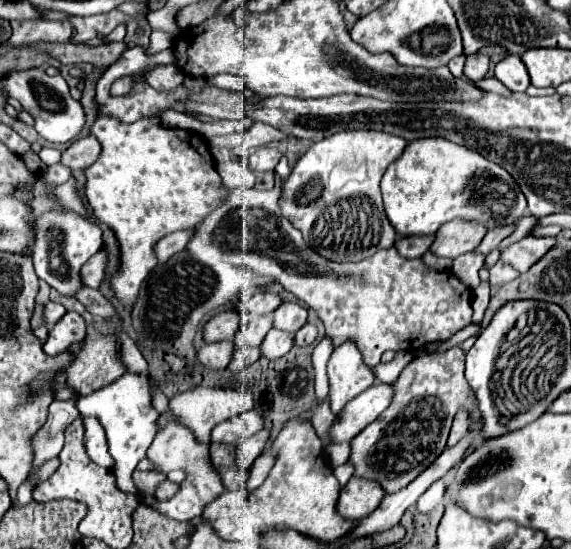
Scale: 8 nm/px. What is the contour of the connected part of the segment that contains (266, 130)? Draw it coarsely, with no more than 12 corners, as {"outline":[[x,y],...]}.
{"outline":[[255,121],[247,135],[249,147],[289,139],[287,133]]}

